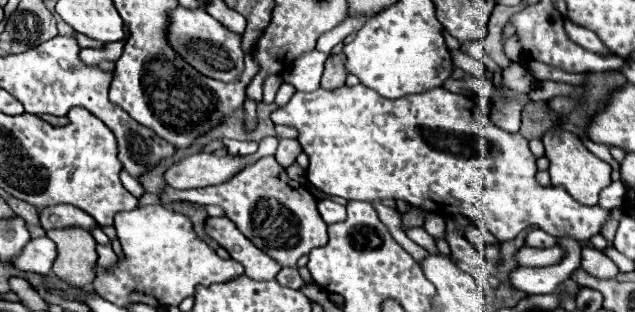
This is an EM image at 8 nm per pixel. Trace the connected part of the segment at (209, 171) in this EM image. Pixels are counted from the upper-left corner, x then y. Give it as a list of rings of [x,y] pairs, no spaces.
[[[196,154],[190,156],[178,164],[174,164],[166,172],[166,182],[172,188],[184,190],[184,188],[204,188],[212,184],[224,184],[244,168],[252,166],[258,160],[256,154],[248,156],[232,156],[226,154],[222,158],[214,154]]]

